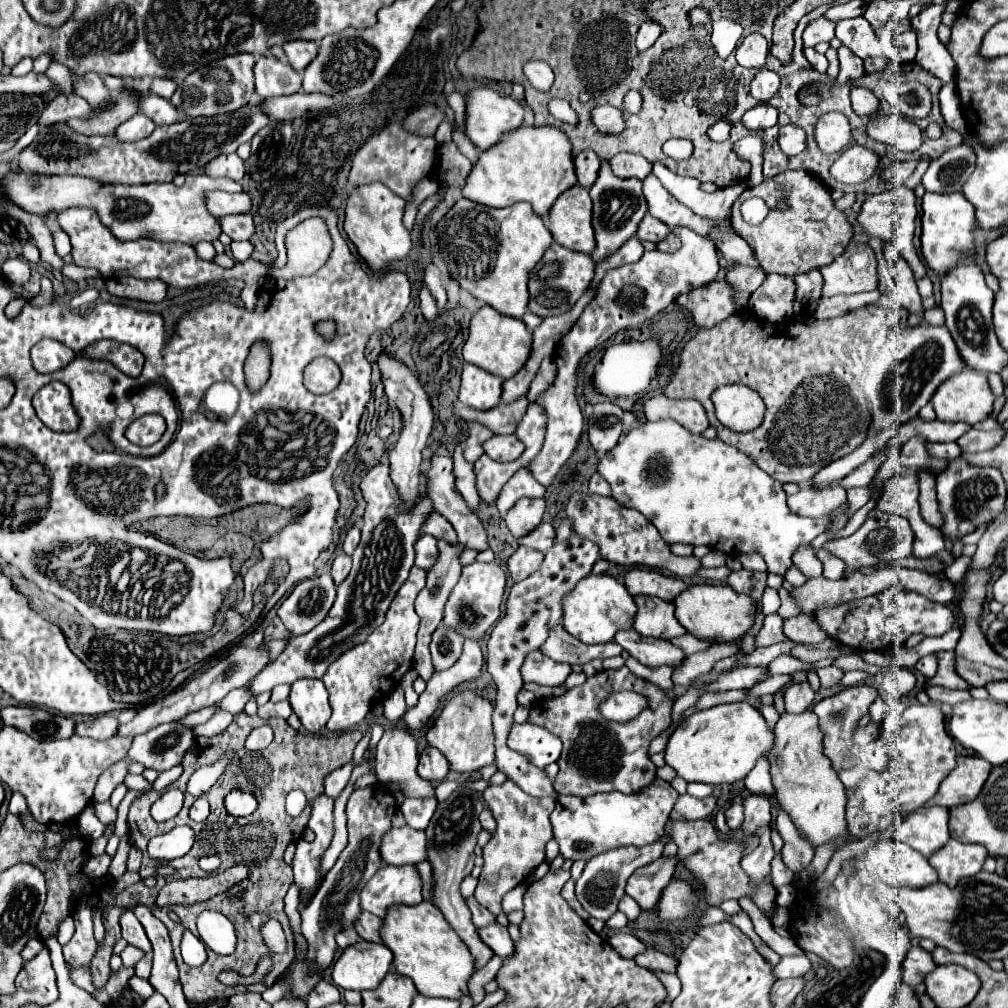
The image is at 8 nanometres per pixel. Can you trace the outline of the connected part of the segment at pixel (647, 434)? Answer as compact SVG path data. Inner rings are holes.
M672 419L644 423L632 429L614 449L604 453L598 461L598 473L610 483L612 497L630 509L640 511L650 523L654 523L666 543L690 543L718 549L726 555L739 556L759 553L768 565L768 573L784 577L792 567L792 553L802 543L812 543L818 535L828 531L830 523L848 511L848 501L822 517L800 517L792 515L786 505L786 493L782 483L760 471L752 459L720 439L704 439L686 431Z

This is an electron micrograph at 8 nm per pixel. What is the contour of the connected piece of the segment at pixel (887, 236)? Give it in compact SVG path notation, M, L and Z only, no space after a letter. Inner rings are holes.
M898 185L898 187L892 187L888 191L884 191L882 195L870 195L864 203L862 203L862 209L856 217L856 221L860 223L860 227L872 235L872 237L878 237L882 241L890 241L898 247L898 251L902 253L902 257L908 261L912 273L916 279L922 279L926 275L926 265L920 261L918 253L914 251L912 247L912 237L914 237L914 221L916 221L916 195L912 189L904 187L904 185Z

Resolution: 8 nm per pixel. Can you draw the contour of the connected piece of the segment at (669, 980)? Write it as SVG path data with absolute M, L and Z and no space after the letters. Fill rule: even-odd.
M656 973L656 975L660 977L660 981L664 983L664 987L666 987L666 991L668 991L668 995L666 995L666 999L664 999L662 1003L672 1001L672 999L680 993L680 979L678 979L676 975L670 975L670 973Z

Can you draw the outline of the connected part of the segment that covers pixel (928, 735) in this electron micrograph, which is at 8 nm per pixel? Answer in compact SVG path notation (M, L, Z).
M932 701L926 705L910 705L902 713L898 743L890 753L888 769L878 773L870 771L856 789L846 789L846 823L854 839L864 839L868 833L886 831L900 813L910 813L926 805L938 791L942 779L956 765L956 747L946 733L942 703Z

